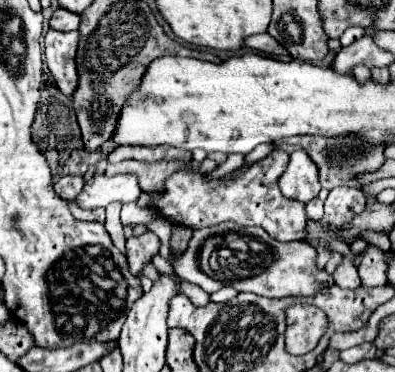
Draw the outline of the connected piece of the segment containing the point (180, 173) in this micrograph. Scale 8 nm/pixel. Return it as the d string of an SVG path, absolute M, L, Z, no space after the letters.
M275 148L265 160L255 162L245 172L227 174L223 178L209 180L205 174L193 174L181 168L165 180L163 196L155 202L155 208L173 224L187 226L191 230L231 220L243 226L261 226L279 242L303 240L307 236L305 204L285 198L277 186L277 180L285 172L287 164L287 152Z

